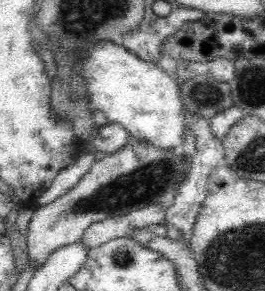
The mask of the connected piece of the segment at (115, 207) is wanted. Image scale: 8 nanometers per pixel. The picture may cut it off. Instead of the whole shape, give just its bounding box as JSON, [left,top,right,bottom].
[24,133,190,270]

